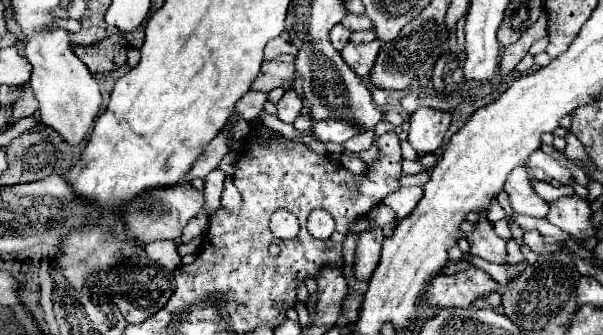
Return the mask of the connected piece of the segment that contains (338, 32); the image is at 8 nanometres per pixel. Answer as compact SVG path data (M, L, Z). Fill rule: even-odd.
M338 23L338 25L332 27L330 39L332 39L332 43L334 43L334 47L336 47L338 51L342 51L342 47L350 43L350 33L352 33L352 31L346 29L346 27L342 27L342 23Z

